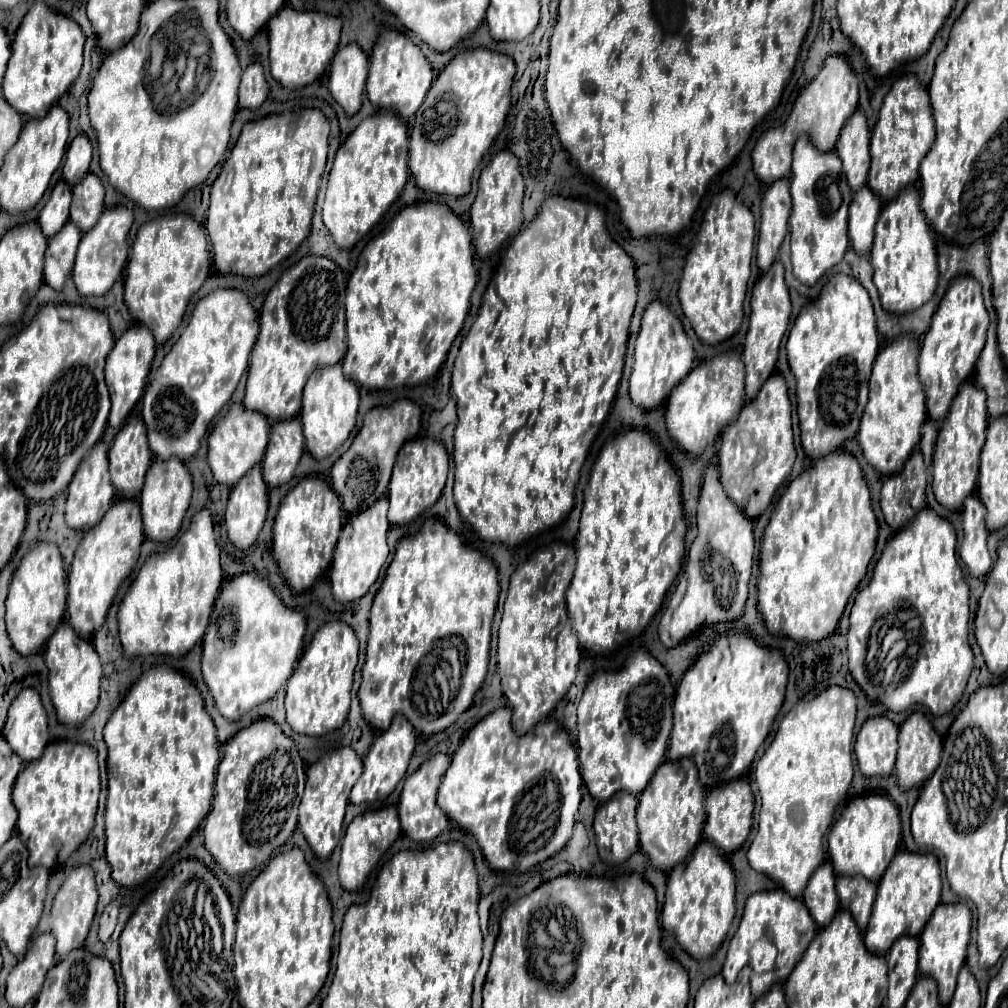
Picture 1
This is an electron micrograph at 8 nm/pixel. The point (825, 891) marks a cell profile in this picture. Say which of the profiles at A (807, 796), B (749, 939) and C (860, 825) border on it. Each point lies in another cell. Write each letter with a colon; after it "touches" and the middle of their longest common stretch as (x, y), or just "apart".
A: touches (810, 876)
B: touches (809, 912)
C: touches (832, 865)

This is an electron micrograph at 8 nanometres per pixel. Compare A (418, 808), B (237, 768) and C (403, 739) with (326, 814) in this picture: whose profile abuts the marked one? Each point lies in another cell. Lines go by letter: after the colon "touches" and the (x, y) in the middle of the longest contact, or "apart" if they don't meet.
A: apart
B: touches (301, 797)
C: touches (357, 779)

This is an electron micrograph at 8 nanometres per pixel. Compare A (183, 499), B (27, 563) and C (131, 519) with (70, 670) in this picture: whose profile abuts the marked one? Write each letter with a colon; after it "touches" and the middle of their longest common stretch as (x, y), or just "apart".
A: apart
B: touches (52, 634)
C: touches (75, 631)

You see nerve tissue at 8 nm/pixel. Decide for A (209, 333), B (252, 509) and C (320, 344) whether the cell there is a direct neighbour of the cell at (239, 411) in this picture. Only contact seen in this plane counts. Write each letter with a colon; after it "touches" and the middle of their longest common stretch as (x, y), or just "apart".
A: touches (212, 423)
B: touches (246, 472)
C: touches (256, 410)

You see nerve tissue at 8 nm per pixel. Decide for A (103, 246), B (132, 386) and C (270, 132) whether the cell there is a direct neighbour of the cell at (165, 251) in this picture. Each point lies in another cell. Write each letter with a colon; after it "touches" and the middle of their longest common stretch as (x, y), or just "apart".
A: touches (129, 254)
B: touches (148, 329)
C: touches (209, 245)

